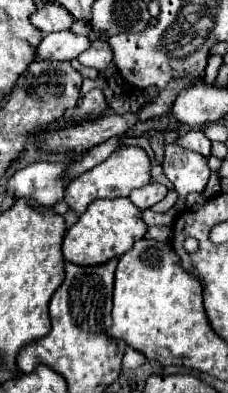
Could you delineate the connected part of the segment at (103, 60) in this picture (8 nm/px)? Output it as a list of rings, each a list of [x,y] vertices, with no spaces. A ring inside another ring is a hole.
[[[96,39],[80,57],[78,61],[86,67],[94,67],[98,71],[104,71],[110,63],[112,63],[112,49],[108,45],[108,41],[104,39]]]

